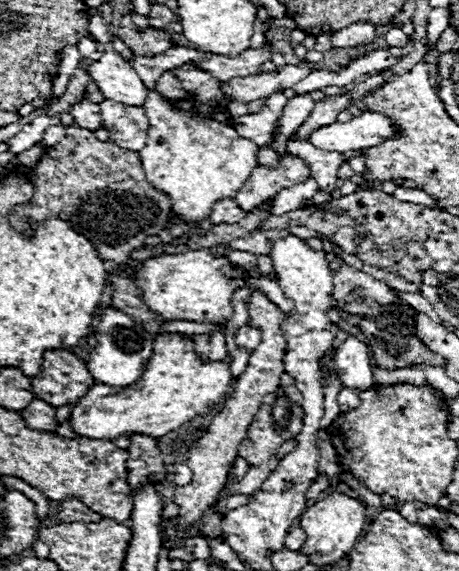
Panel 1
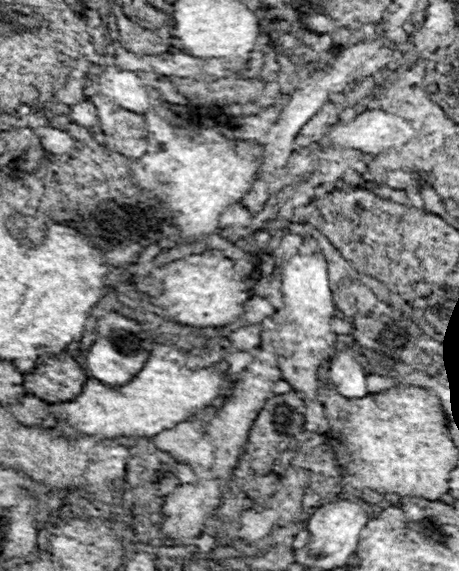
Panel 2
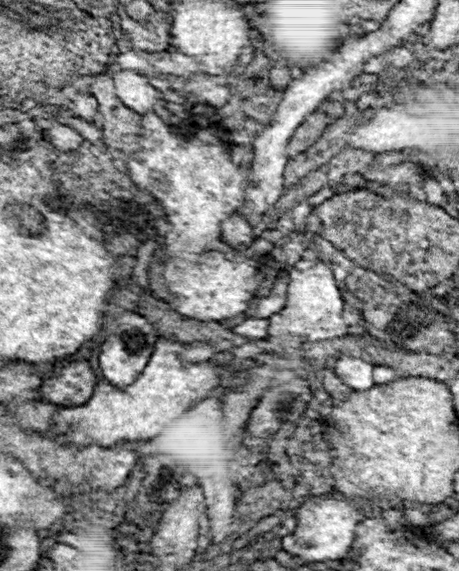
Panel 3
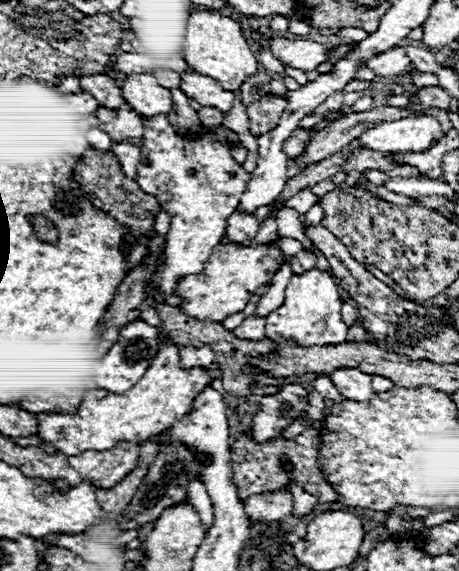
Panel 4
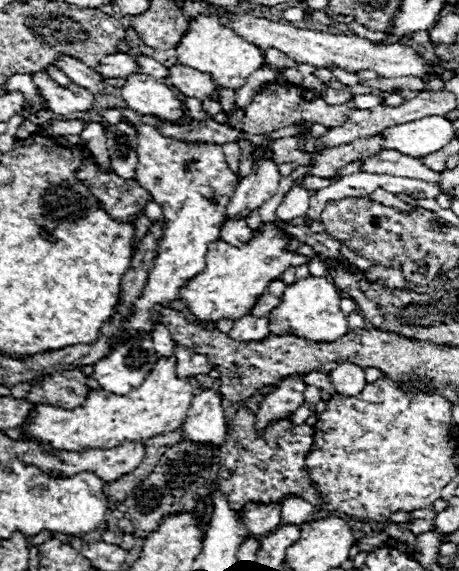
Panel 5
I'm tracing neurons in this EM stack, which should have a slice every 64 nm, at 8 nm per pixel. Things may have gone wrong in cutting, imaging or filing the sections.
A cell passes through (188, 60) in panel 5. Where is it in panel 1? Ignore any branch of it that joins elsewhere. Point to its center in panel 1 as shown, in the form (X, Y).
(212, 15)

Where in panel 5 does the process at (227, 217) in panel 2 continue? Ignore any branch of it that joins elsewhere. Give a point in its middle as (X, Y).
(236, 233)

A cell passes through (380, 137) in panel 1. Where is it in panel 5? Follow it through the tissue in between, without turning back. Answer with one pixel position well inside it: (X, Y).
(428, 136)

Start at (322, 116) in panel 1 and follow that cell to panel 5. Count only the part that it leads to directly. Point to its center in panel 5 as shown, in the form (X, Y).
(284, 150)

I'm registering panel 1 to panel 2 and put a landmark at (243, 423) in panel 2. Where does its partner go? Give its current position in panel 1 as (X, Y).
(243, 419)

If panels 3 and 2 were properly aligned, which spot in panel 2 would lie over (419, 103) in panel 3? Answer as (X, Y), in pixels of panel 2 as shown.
(412, 105)

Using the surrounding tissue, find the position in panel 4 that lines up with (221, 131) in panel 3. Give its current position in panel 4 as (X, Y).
(226, 132)

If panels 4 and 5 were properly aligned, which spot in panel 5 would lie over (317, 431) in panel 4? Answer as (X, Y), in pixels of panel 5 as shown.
(313, 428)

